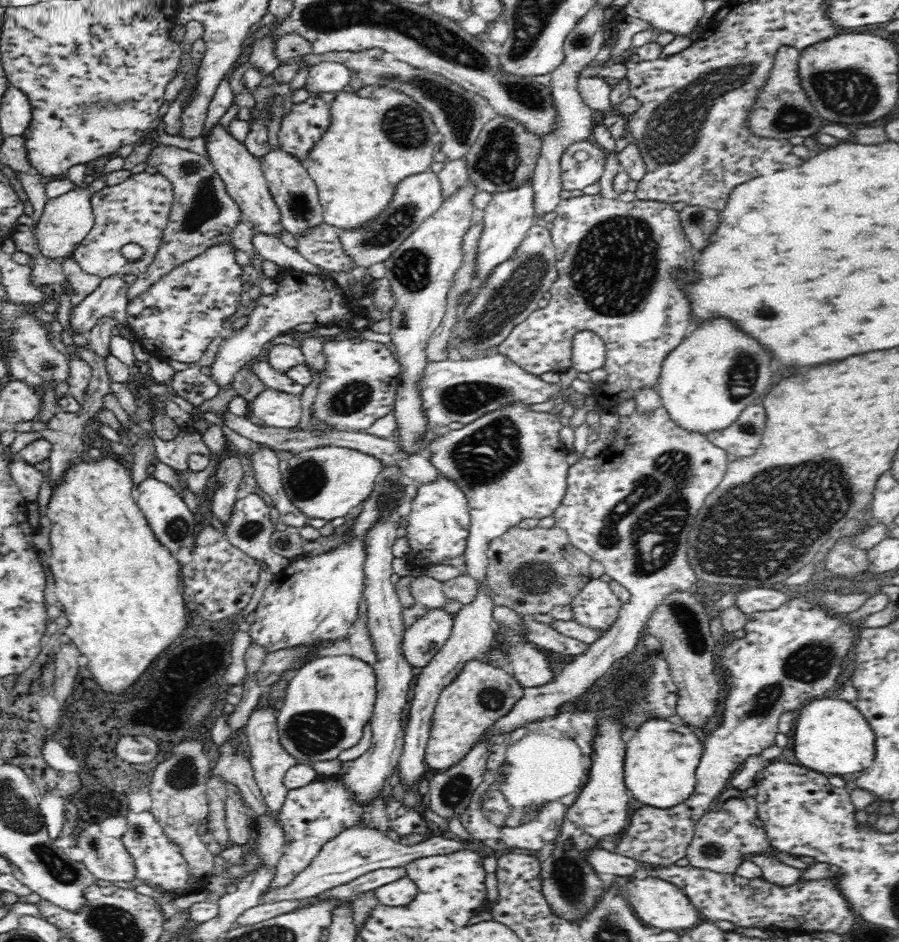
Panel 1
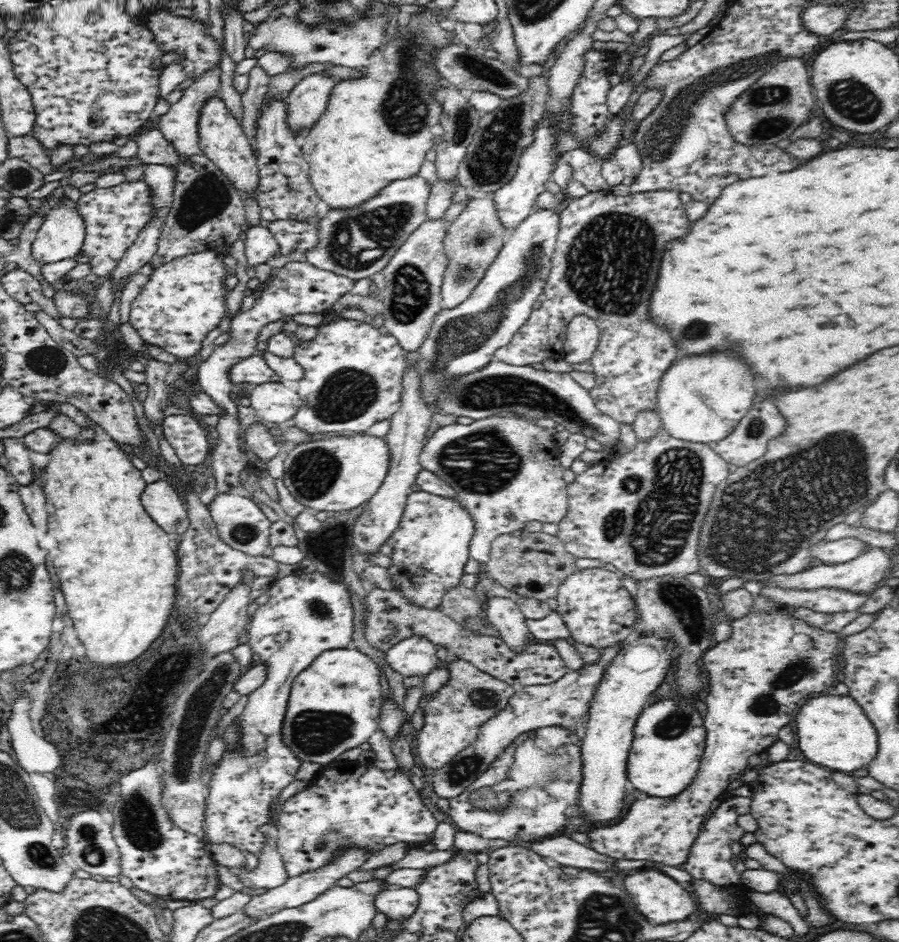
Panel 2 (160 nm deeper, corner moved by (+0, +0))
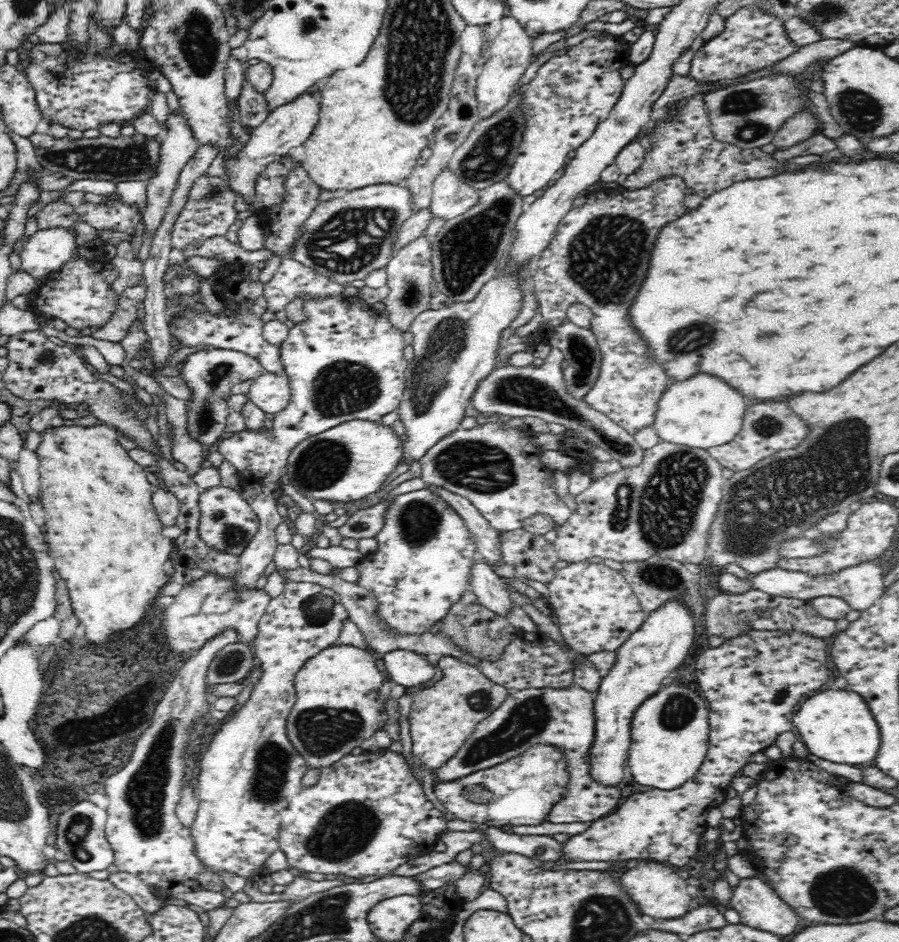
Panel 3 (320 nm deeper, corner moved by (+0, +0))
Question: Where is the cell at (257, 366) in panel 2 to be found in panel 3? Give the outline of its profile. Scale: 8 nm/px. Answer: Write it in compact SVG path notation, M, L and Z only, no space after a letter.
M213 348L197 350L189 354L182 362L179 376L192 391L192 398L187 401L188 435L192 440L202 444L202 460L208 458L208 448L226 435L225 426L229 409L228 399L231 397L231 388L244 380L254 380L264 372L258 359L237 350Z

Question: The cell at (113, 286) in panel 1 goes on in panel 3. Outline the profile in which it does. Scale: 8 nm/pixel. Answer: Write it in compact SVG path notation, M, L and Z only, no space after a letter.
M181 112L172 116L170 115L167 118L167 130L161 140L162 157L160 157L160 168L158 168L156 176L147 183L148 206L146 206L143 221L145 229L150 230L153 235L155 234L156 228L160 226L160 222L164 219L165 213L171 202L172 192L174 192L174 188L177 186L180 172L184 169L188 160L195 156L199 148L196 141L190 125L188 125Z

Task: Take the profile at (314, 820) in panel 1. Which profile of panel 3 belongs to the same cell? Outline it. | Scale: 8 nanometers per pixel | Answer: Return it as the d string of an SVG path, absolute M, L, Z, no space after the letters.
M390 748L364 751L359 756L348 754L325 767L317 783L304 787L288 810L290 814L280 827L279 849L286 854L289 868L297 873L344 874L347 881L392 875L402 864L430 854L435 850L435 841L446 832L448 822L445 813L426 797L422 782L414 776L403 754Z

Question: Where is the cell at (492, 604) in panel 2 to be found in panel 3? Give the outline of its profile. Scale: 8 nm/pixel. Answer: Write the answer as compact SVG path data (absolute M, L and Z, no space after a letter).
M479 555L472 566L469 588L477 596L478 602L492 613L505 617L508 610L514 607L503 579Z

